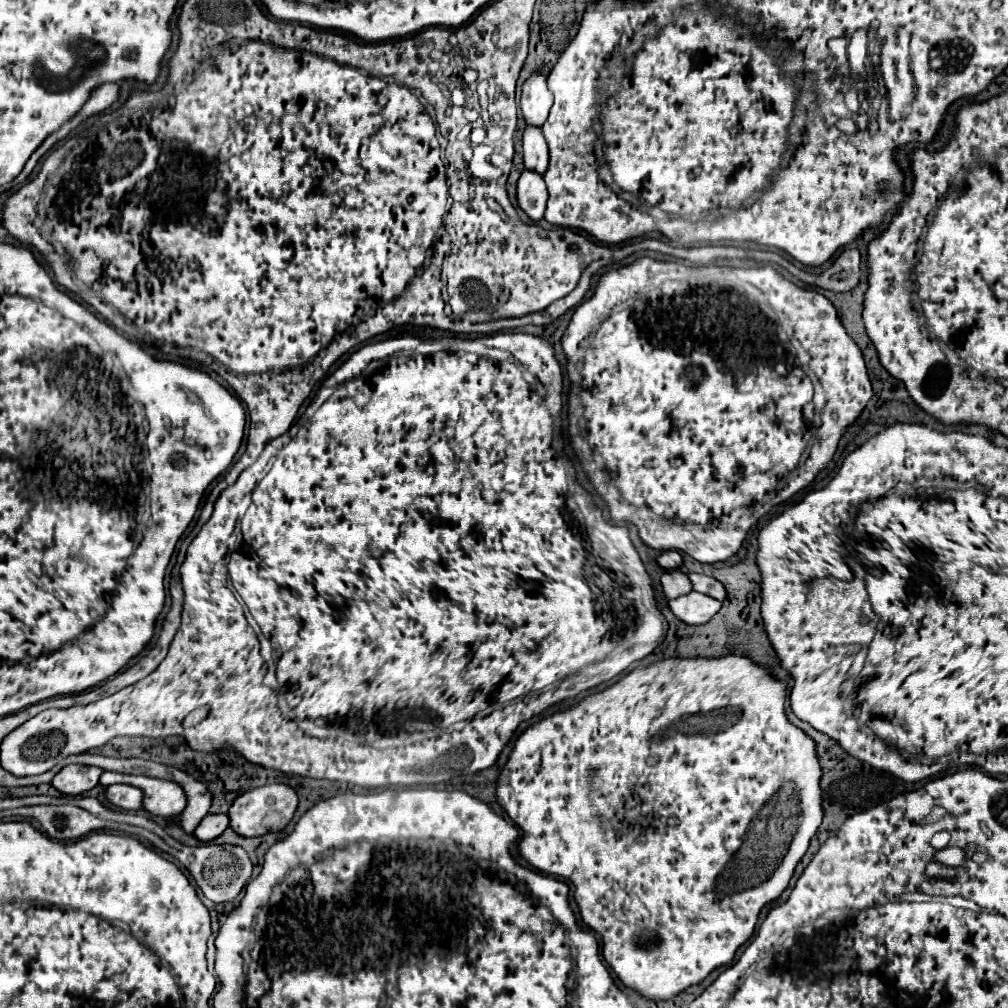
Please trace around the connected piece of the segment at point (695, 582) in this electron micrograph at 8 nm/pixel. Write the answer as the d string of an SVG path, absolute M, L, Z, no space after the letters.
M690 573L688 579L692 581L692 589L698 593L704 593L708 597L714 597L718 601L724 601L726 591L722 587L720 581L716 581L714 577L706 577L706 575L698 575L698 573Z

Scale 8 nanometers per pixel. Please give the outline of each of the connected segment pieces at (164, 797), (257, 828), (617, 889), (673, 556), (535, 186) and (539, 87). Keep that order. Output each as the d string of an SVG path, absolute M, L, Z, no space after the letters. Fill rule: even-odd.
M102 773L100 775L100 785L108 787L114 783L126 783L132 787L142 789L144 799L142 807L150 815L158 817L174 817L180 815L186 803L184 791L180 785L172 781L162 781L162 779L152 779L146 775L126 775L126 773Z
M274 783L274 785L264 785L264 787L250 789L244 795L240 795L232 803L232 807L228 809L230 829L234 833L238 833L240 837L262 837L262 835L272 833L272 831L282 831L290 823L290 819L296 811L296 805L298 805L296 791L290 789L288 785Z
M668 657L652 665L636 667L604 691L590 693L572 707L560 709L524 729L526 735L524 731L518 735L508 761L496 779L498 805L524 831L518 843L518 853L534 869L572 881L580 919L586 927L602 937L602 955L606 963L614 969L624 987L634 989L648 1001L668 1001L688 987L704 981L716 967L728 965L732 961L736 949L752 937L762 907L780 897L788 887L798 861L804 857L810 839L822 823L822 765L816 757L816 745L812 745L812 737L788 721L784 713L786 697L788 685L750 657ZM636 785L636 793L642 803L636 799L628 801L624 807L622 795L628 795ZM624 827L630 831L628 837L618 837L619 830Z
M664 551L656 561L666 571L672 571L672 569L680 569L682 567L682 555L678 551Z
M524 171L516 185L518 207L532 219L540 221L546 209L546 185L536 171Z
M534 73L522 85L520 109L522 109L526 125L542 127L546 117L548 117L550 107L552 107L552 93L546 87L546 77L540 75L540 73Z

